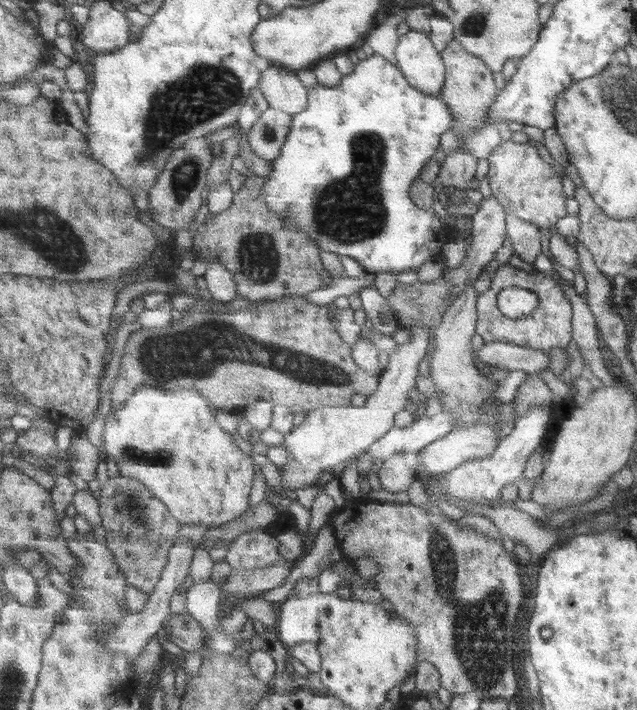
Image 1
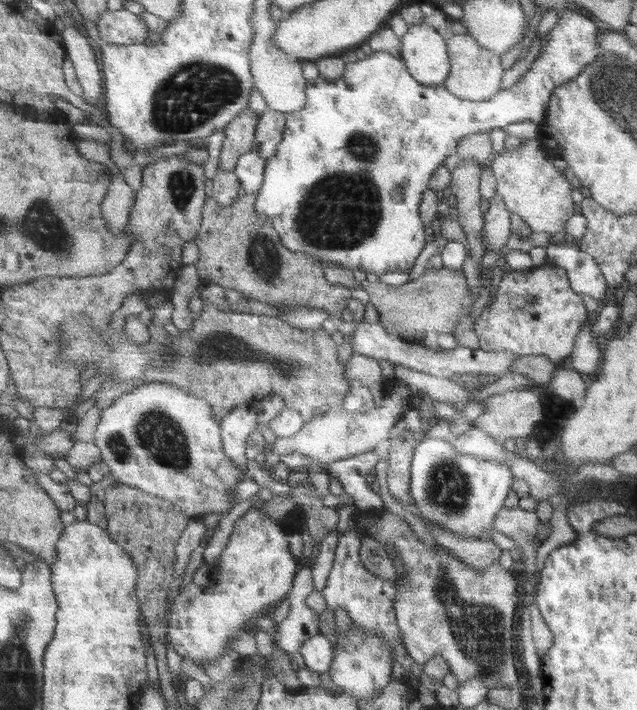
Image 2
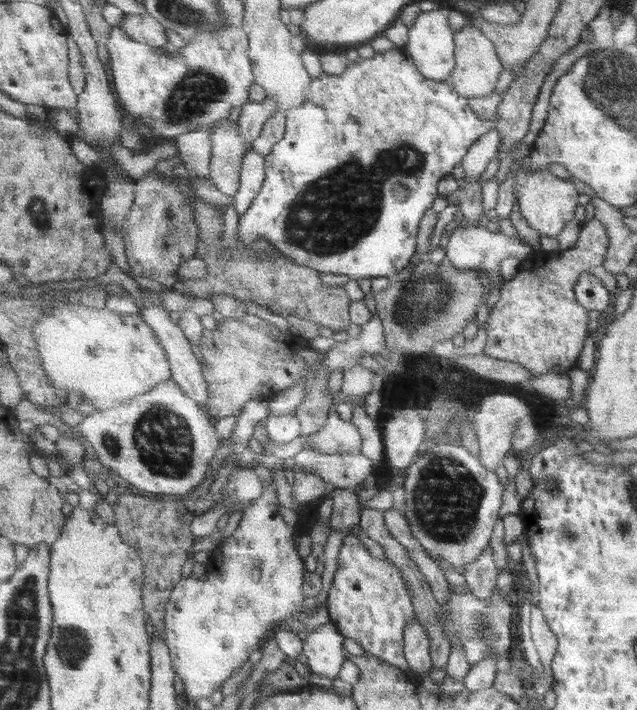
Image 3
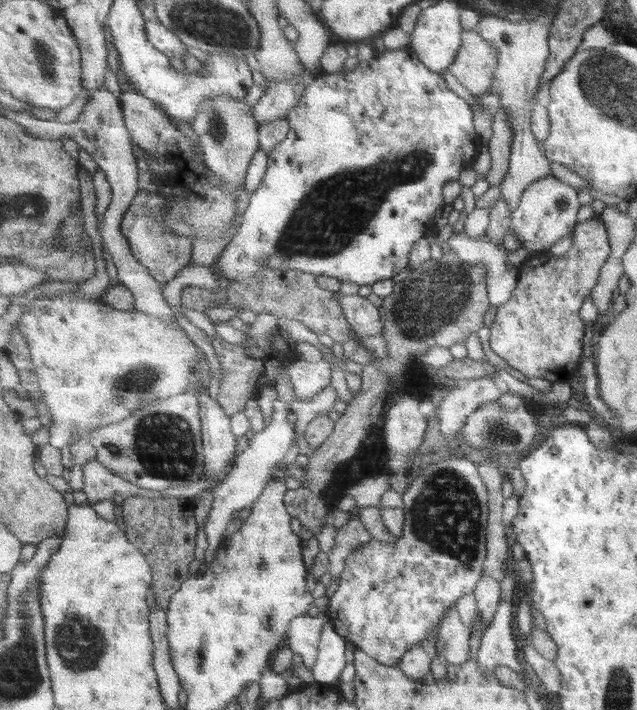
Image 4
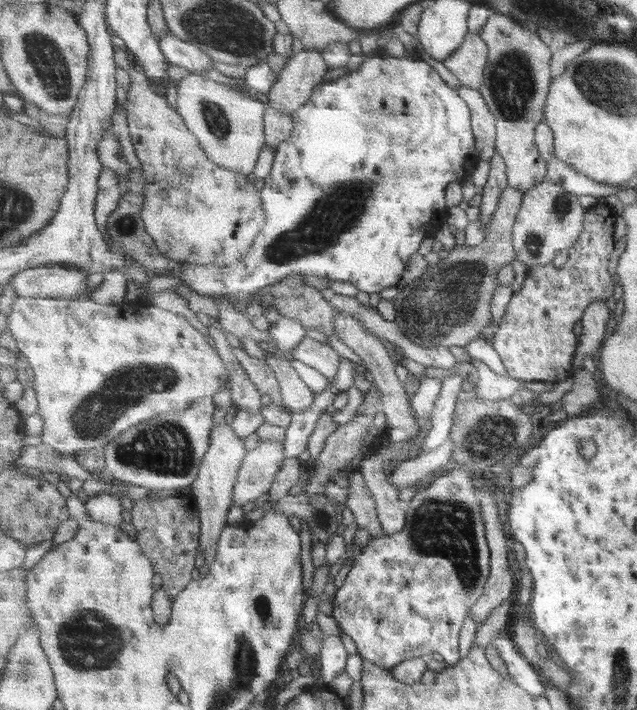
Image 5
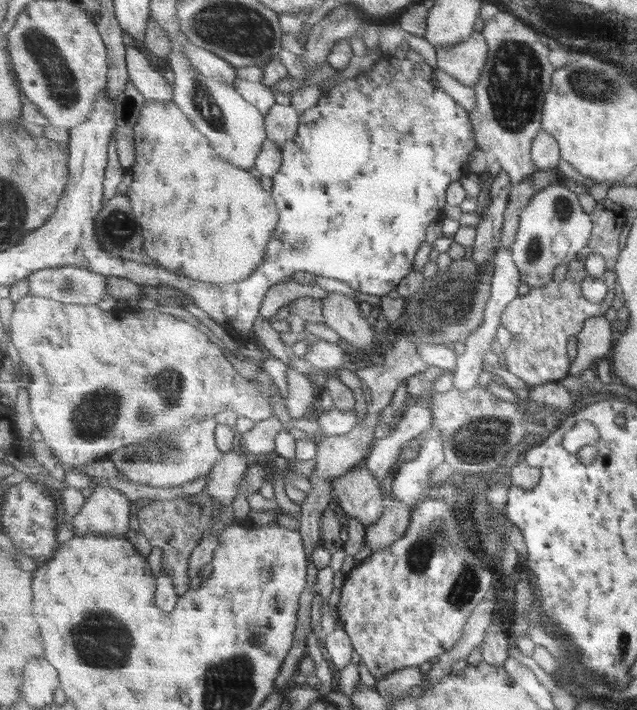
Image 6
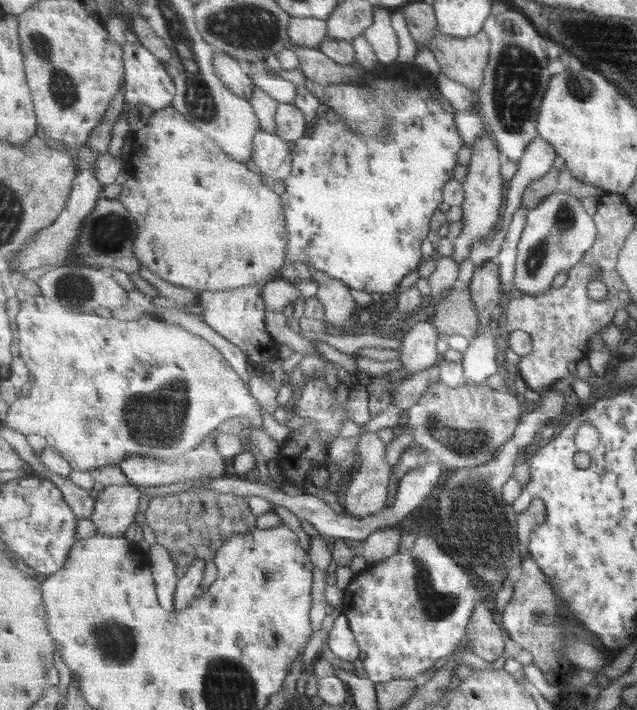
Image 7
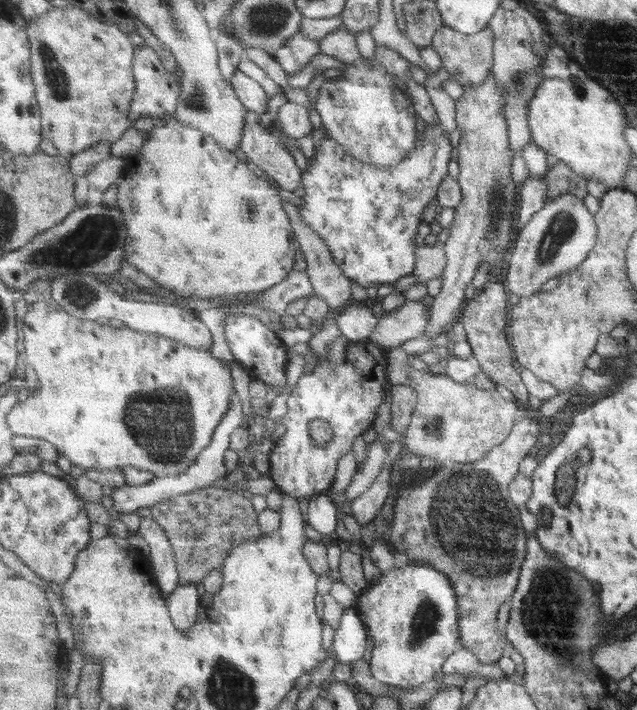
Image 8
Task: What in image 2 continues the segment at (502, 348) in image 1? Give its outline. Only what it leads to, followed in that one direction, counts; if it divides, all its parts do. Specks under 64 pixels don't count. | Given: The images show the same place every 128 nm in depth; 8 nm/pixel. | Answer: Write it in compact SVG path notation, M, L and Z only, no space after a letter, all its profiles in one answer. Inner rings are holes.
M362 321L358 323L352 337L352 352L372 356L378 360L387 360L393 364L400 364L407 368L412 368L431 376L439 378L451 378L458 375L472 374L494 374L498 377L509 372L512 364L519 358L521 354L511 352L510 350L483 350L456 346L451 350L433 350L423 347L420 343L405 341L399 336L392 335L390 331L379 323L370 323Z

